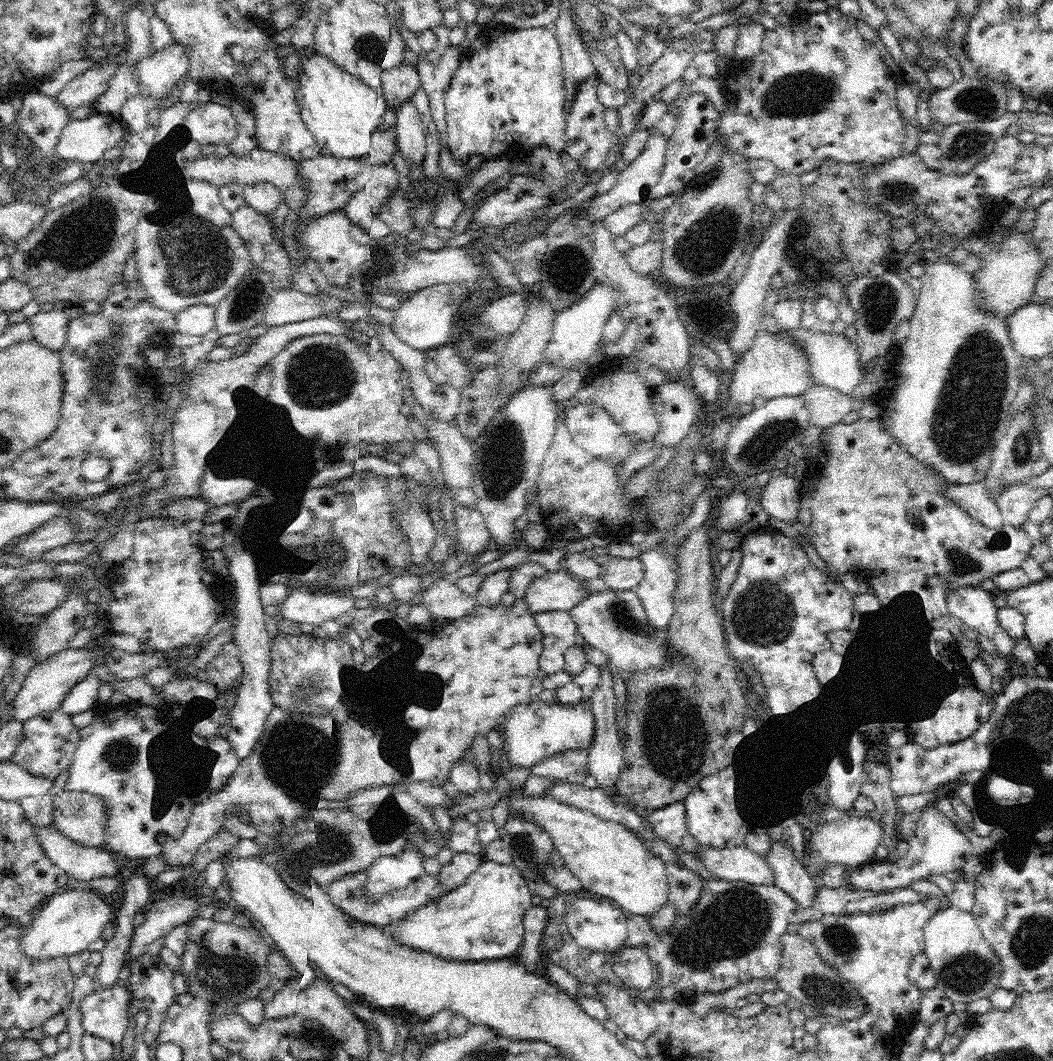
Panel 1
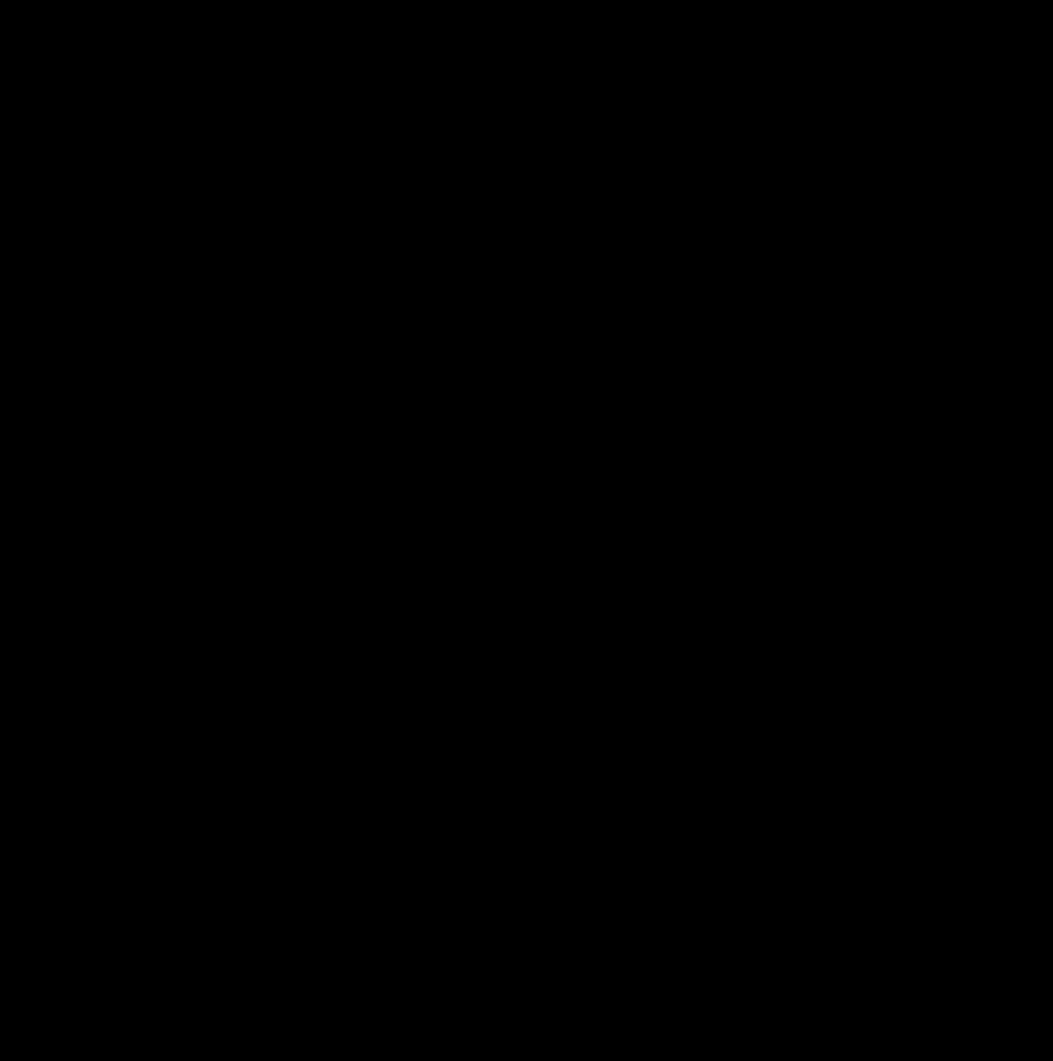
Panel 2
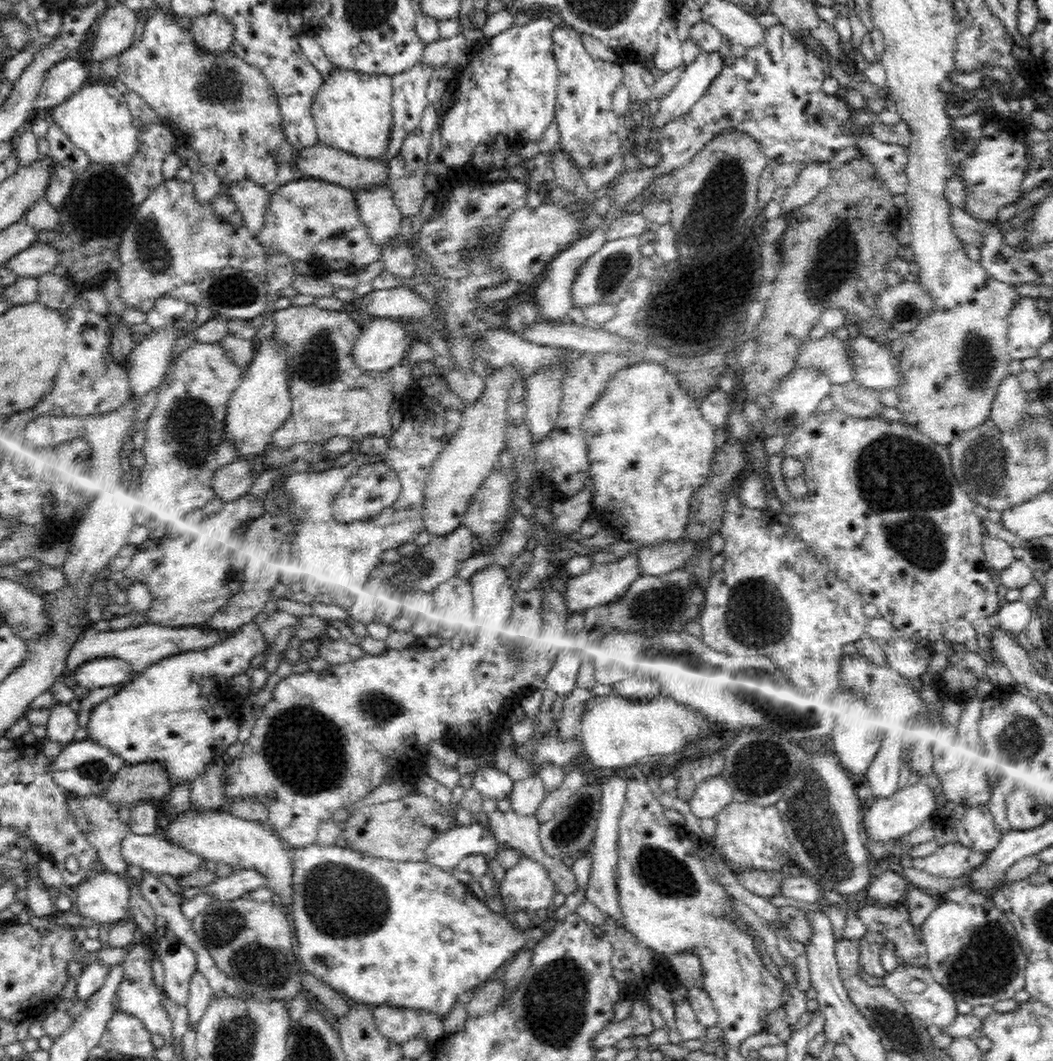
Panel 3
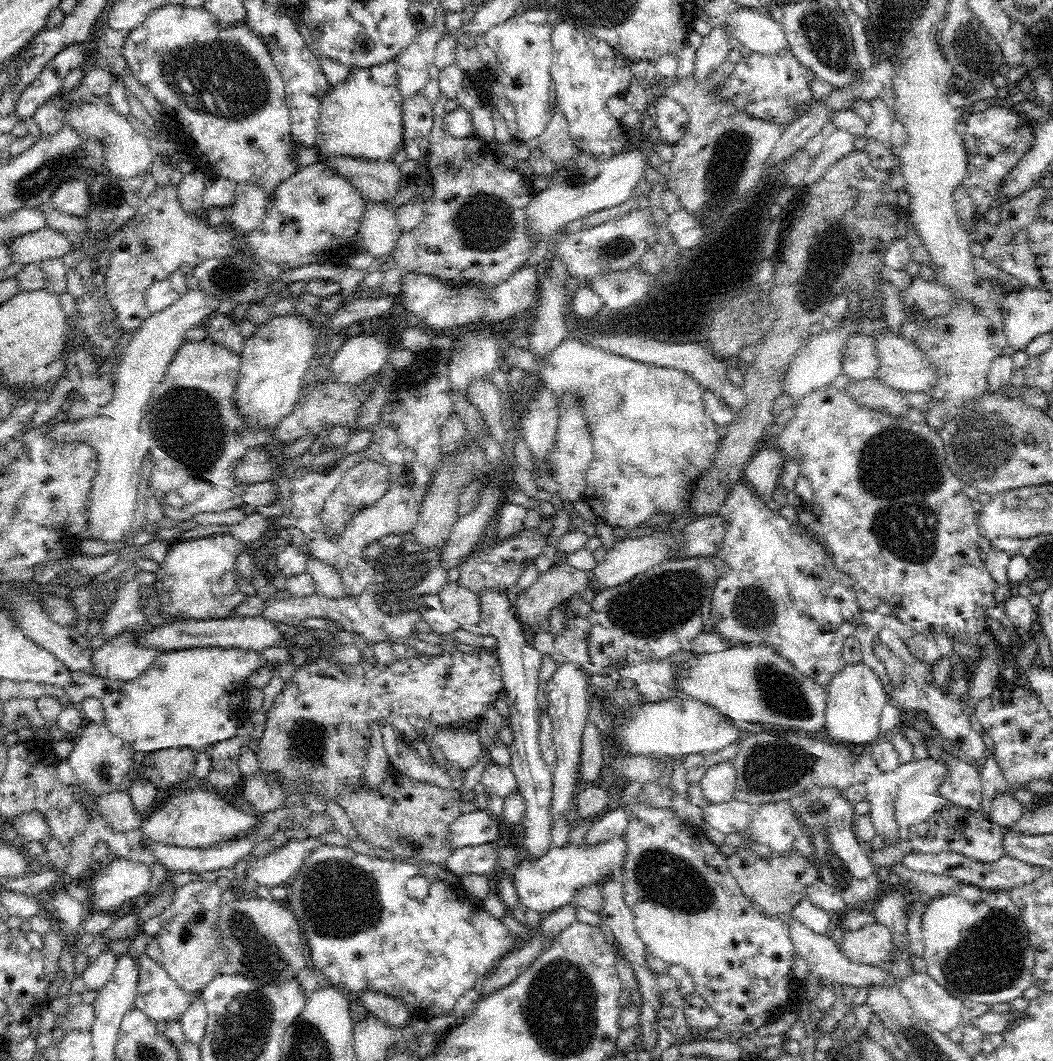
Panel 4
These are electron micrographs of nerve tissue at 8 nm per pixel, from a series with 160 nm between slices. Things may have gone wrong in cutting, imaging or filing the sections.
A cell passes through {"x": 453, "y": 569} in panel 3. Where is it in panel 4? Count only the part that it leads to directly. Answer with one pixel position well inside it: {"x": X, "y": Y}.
{"x": 388, "y": 609}

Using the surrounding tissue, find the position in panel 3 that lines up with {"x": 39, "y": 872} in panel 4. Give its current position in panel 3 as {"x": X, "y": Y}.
{"x": 38, "y": 870}

